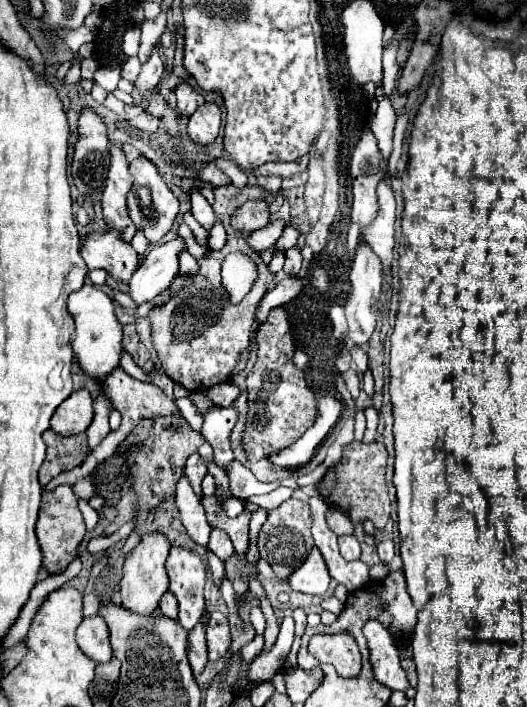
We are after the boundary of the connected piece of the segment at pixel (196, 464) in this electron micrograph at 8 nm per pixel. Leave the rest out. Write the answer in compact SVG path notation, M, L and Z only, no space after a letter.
M197 452L191 454L189 460L187 460L187 466L185 466L185 476L189 478L197 496L203 496L201 494L201 480L205 478L205 474L207 474L207 462Z

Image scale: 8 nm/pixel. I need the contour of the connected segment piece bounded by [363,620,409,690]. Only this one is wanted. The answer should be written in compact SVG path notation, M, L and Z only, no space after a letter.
M369 620L363 626L363 636L367 638L369 662L373 666L373 676L389 690L407 690L407 674L399 664L399 652L391 634L377 622Z

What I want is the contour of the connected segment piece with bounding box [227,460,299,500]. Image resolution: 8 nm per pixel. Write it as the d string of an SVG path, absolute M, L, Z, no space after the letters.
M233 460L229 466L227 466L227 476L229 476L229 482L231 482L231 494L245 500L249 496L255 496L255 494L267 494L278 488L278 486L286 487L299 487L297 481L294 478L287 478L281 480L275 480L272 482L259 482L243 464L239 464L237 460Z

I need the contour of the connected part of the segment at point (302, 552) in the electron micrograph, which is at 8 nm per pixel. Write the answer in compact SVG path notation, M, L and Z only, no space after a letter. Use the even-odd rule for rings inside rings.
M291 498L283 502L279 508L269 510L267 522L261 526L257 536L257 548L259 548L259 556L271 564L279 580L287 580L289 574L293 574L293 570L297 570L301 562L305 562L311 548L315 546L311 536L311 524L313 524L313 518L307 502Z

